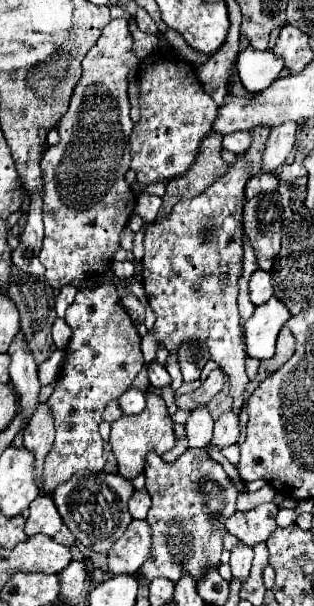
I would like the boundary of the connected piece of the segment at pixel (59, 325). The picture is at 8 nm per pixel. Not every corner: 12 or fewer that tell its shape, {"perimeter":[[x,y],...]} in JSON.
{"perimeter":[[57,318],[51,330],[57,349],[65,349],[71,329]]}

